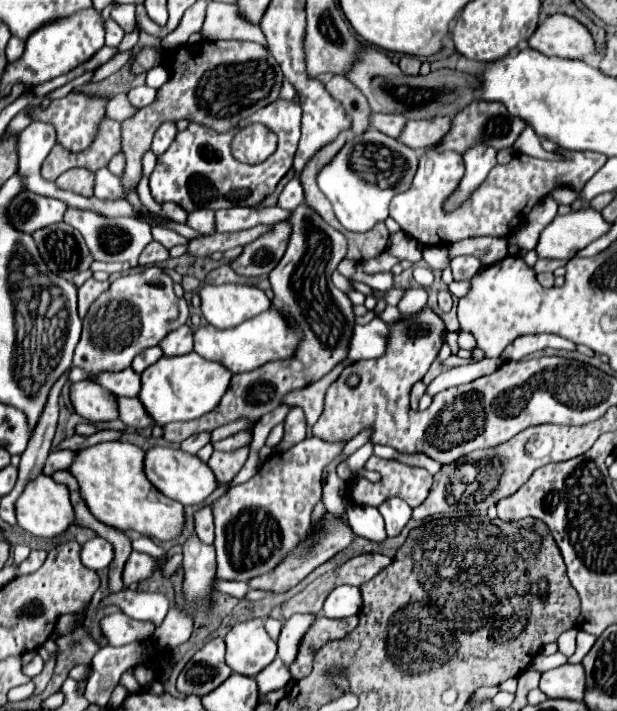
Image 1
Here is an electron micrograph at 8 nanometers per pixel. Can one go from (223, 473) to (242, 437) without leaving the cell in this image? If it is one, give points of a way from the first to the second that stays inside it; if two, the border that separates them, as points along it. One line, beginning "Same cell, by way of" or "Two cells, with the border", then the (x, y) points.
Two cells, with the border (214, 452), (230, 453), (250, 443)

